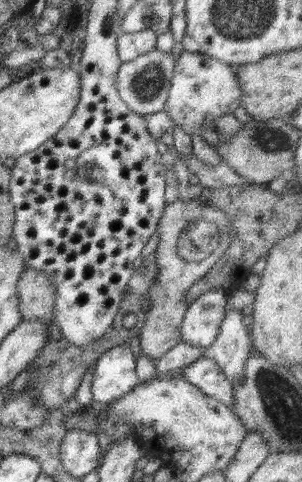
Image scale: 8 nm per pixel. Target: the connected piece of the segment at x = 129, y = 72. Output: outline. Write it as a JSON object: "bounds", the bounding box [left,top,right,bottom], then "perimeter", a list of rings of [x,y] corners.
{"bounds":[116,50,176,116],"perimeter":[[[153,50],[148,54],[139,56],[131,62],[122,62],[116,80],[117,90],[121,100],[139,116],[159,112],[164,107],[168,97],[170,80],[174,75],[176,60],[171,53]]]}

